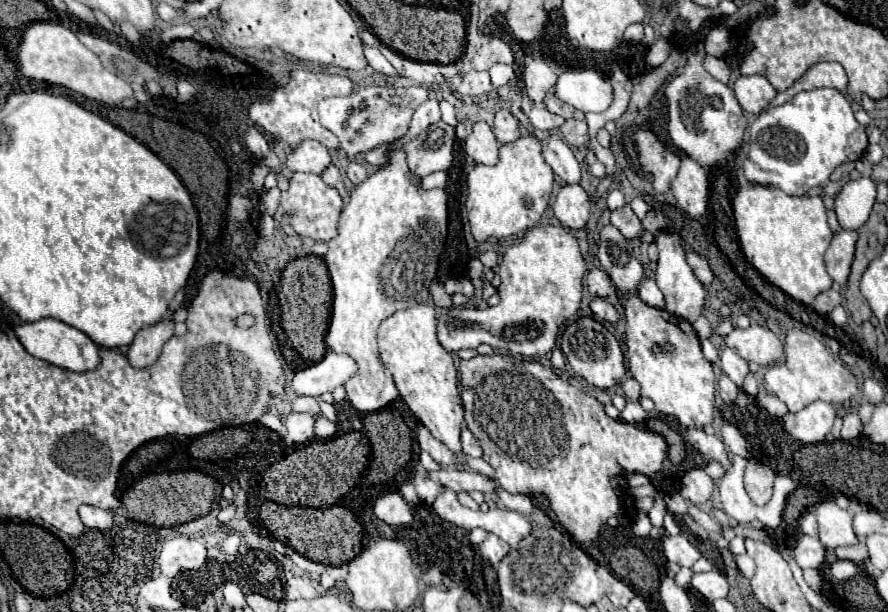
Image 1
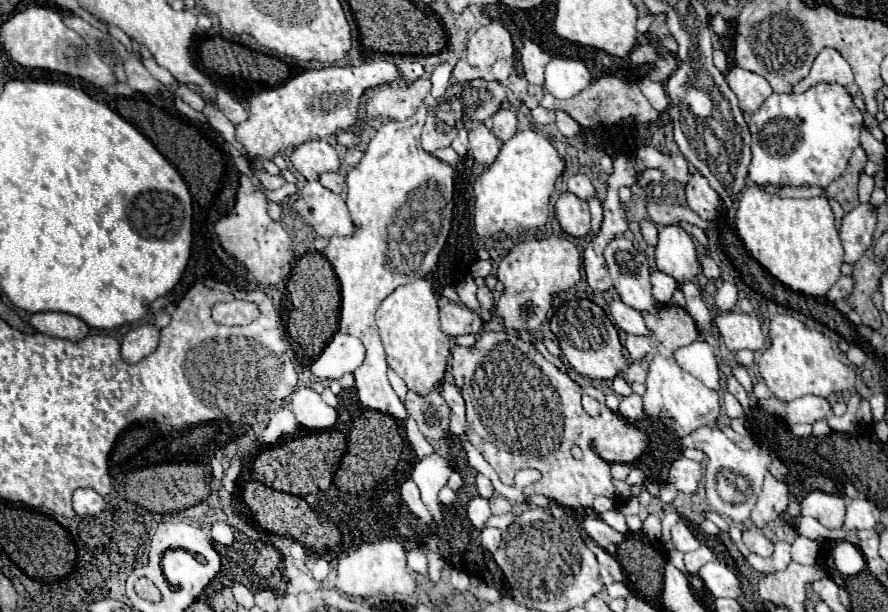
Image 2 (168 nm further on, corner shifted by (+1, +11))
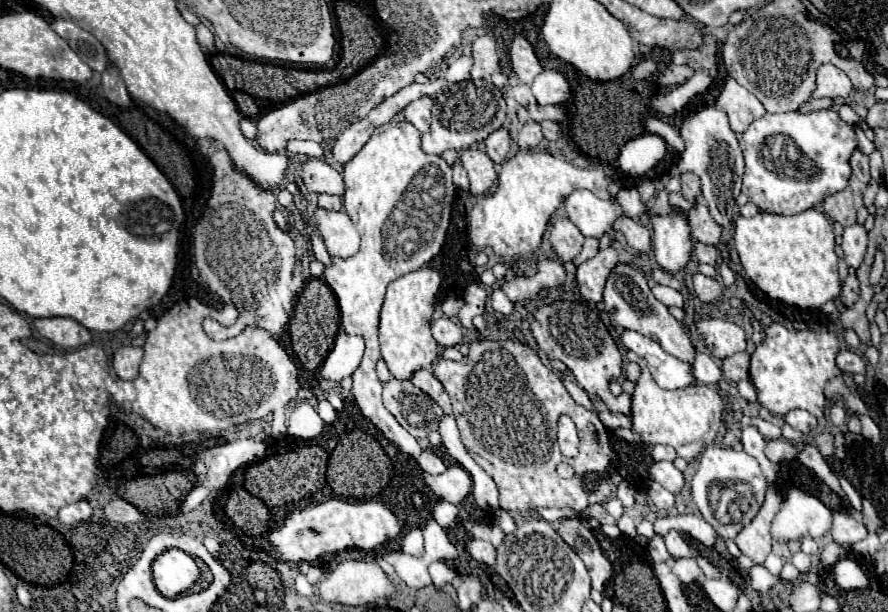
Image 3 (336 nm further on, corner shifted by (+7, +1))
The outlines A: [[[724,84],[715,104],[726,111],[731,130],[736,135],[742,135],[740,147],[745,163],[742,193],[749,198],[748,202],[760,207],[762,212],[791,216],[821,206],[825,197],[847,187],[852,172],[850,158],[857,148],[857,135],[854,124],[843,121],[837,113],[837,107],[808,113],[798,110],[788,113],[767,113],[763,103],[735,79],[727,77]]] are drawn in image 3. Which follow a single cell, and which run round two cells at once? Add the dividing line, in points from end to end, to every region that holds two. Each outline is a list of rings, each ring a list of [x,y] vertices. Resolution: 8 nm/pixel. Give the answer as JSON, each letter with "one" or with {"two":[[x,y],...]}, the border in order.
{"A":{"two":[[765,111],[753,122],[742,134]]}}

